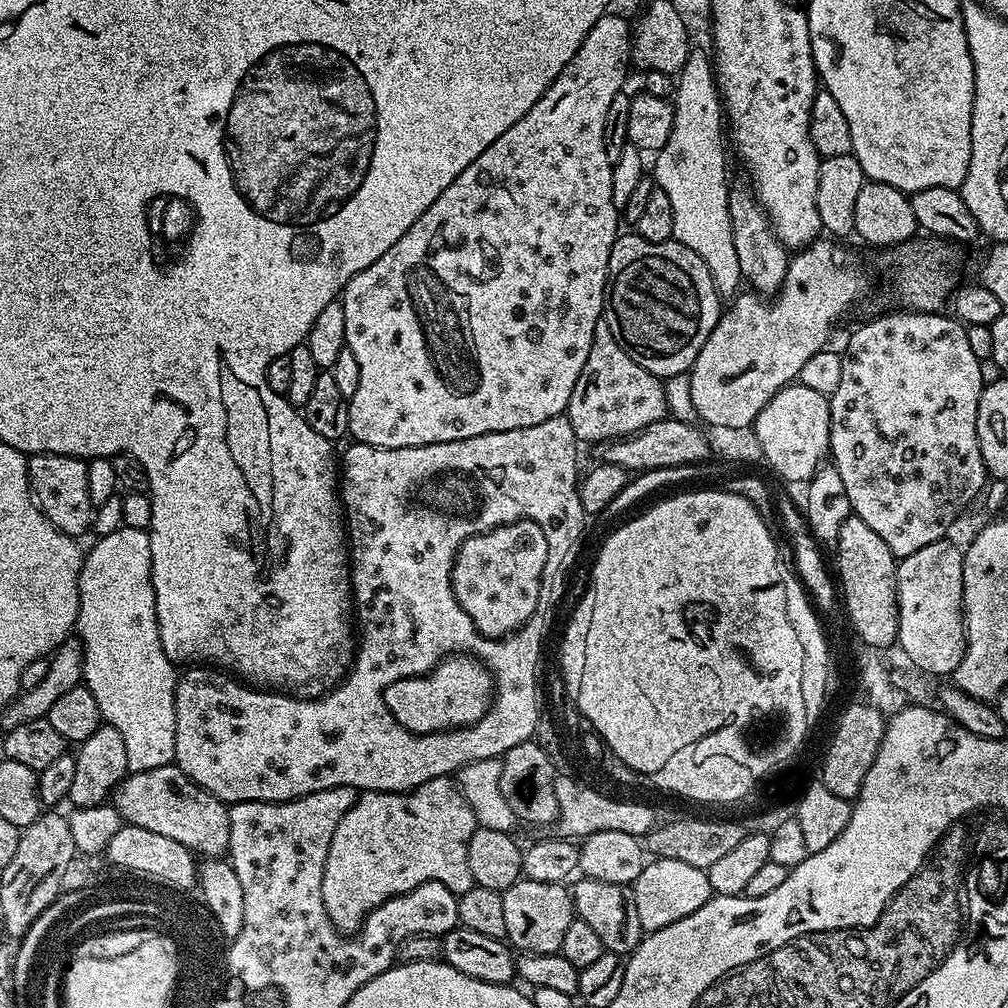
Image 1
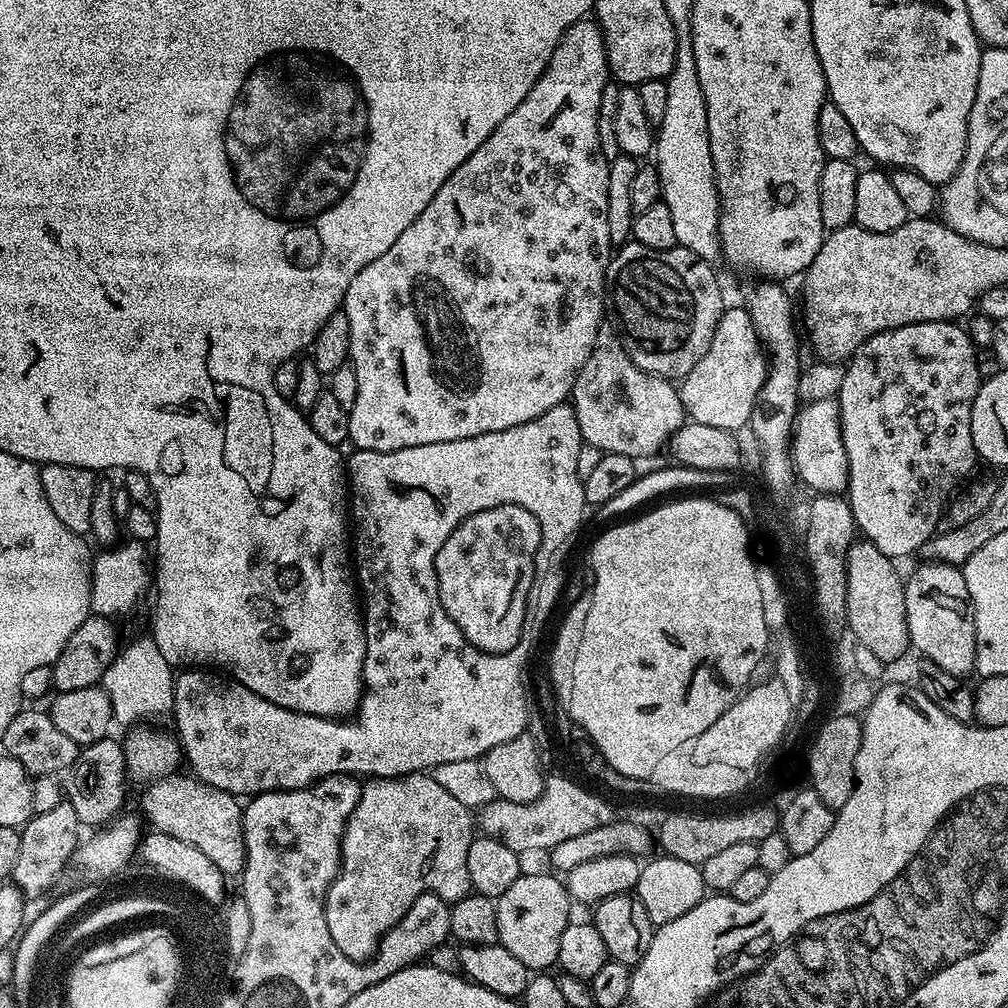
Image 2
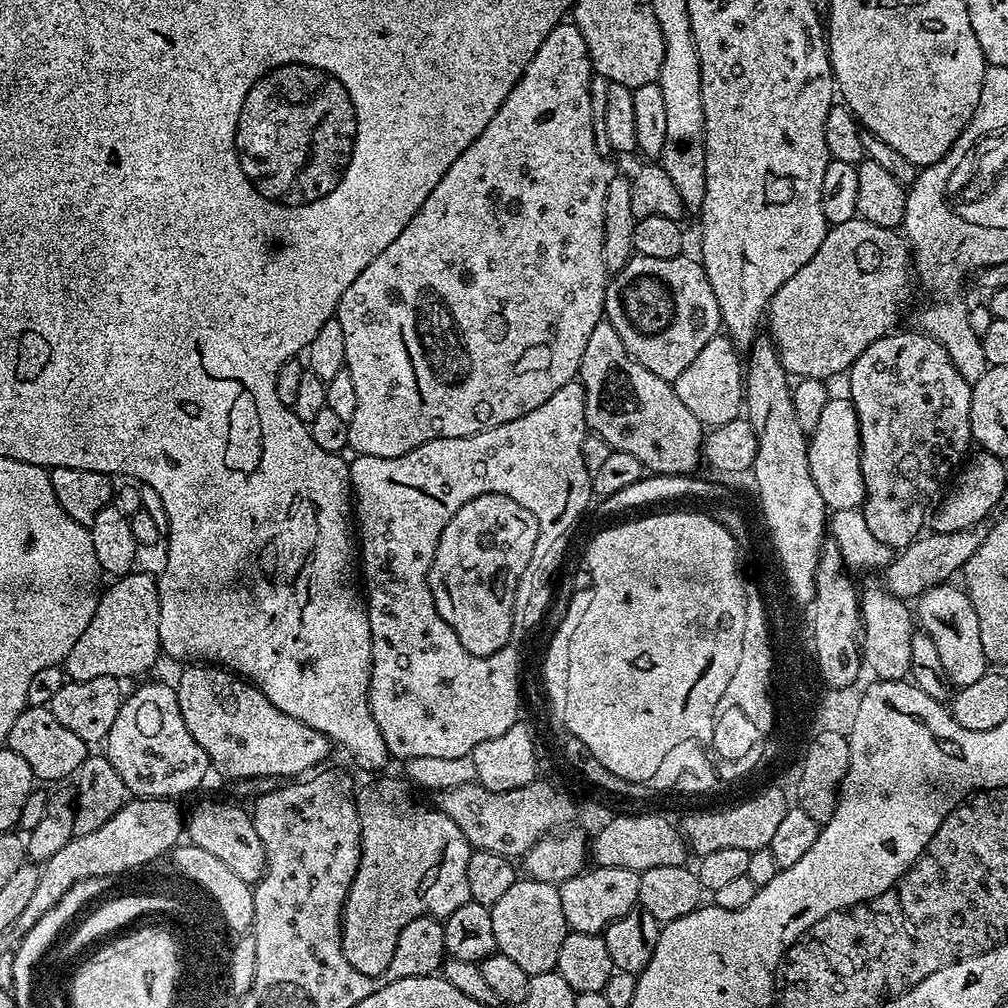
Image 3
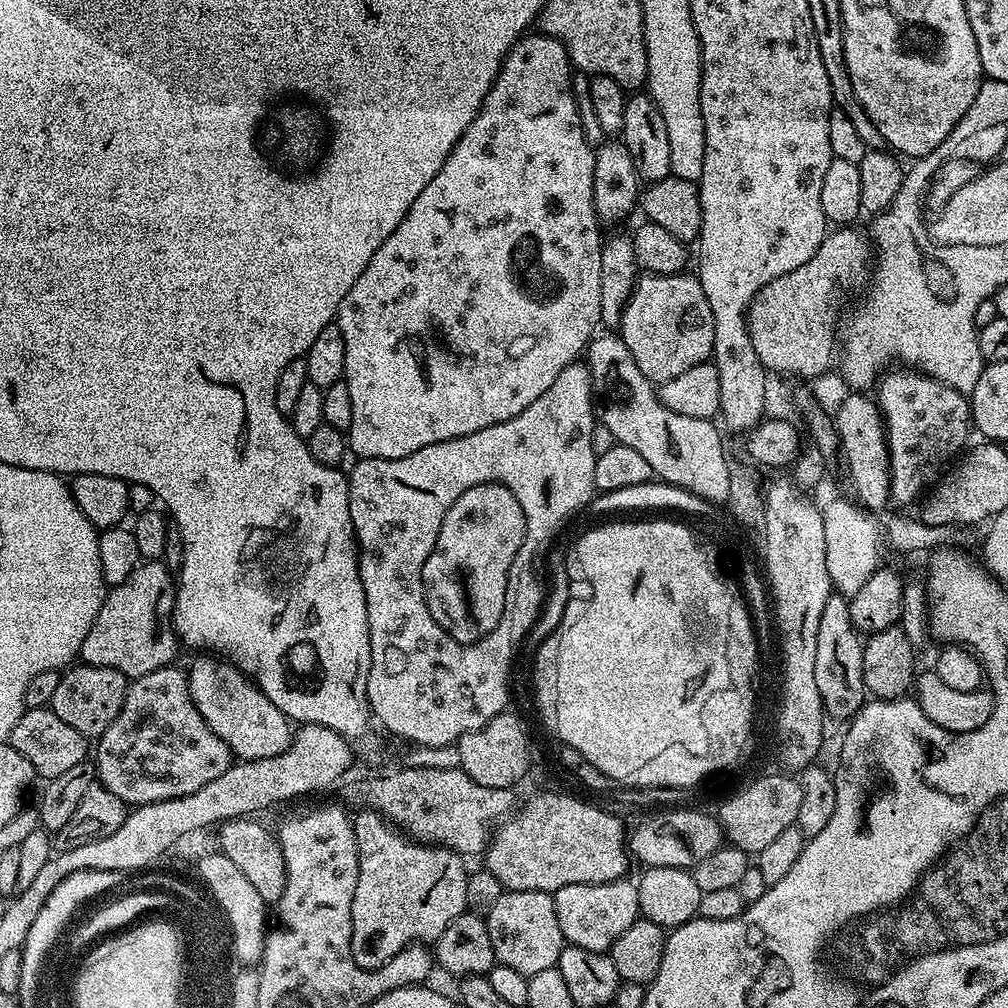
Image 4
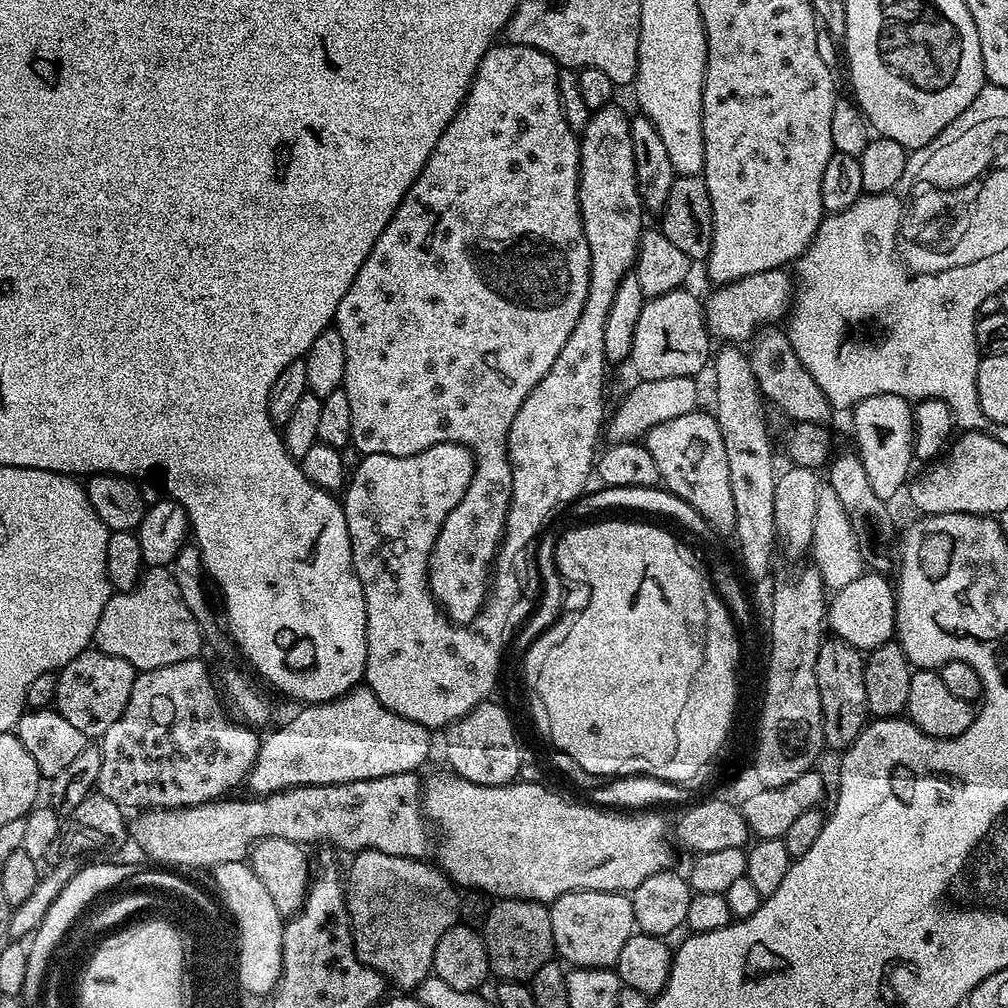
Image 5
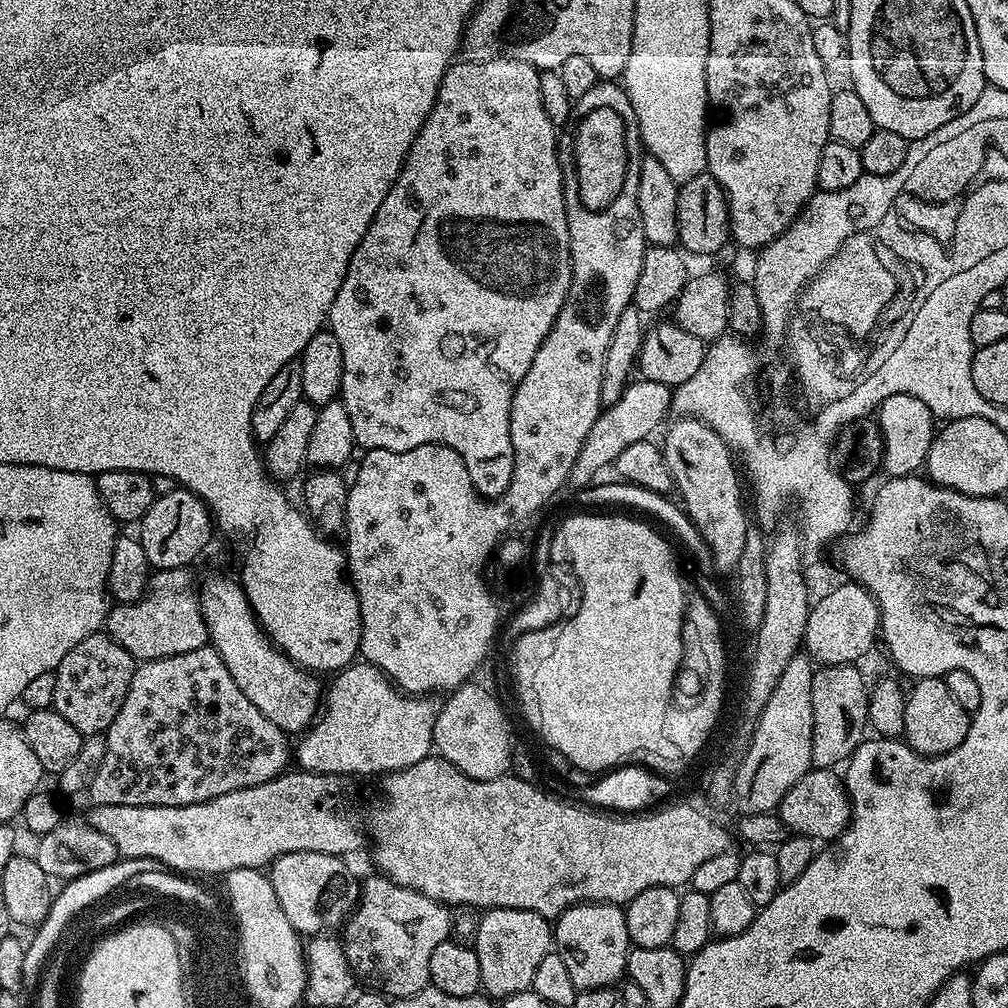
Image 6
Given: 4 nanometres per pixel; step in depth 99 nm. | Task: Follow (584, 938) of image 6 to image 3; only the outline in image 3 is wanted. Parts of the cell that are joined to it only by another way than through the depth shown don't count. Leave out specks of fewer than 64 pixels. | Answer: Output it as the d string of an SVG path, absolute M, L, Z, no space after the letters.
M618 866L589 867L574 878L558 885L562 898L562 914L566 914L569 929L582 934L600 934L622 914L637 907L640 898L640 873Z

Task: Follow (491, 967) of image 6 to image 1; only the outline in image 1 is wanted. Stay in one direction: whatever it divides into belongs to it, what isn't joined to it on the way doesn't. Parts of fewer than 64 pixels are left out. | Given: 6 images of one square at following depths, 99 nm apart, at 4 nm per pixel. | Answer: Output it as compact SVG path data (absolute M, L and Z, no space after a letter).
M521 878L502 894L506 914L506 940L513 949L534 954L559 952L562 938L574 918L571 891L564 884L534 882Z

